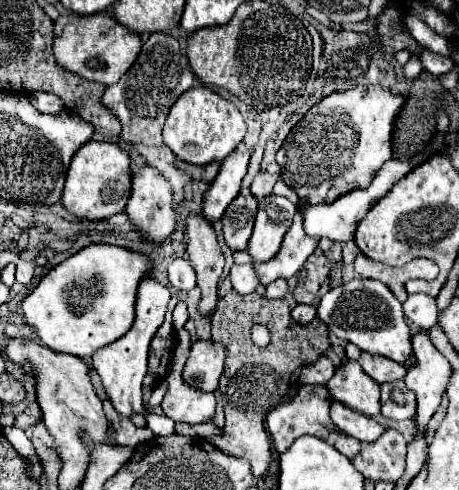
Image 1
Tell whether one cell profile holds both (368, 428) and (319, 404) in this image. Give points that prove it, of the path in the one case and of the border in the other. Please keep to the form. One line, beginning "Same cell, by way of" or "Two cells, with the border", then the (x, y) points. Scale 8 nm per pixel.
Two cells, with the border (334, 401), (330, 407), (330, 417), (335, 426), (341, 432), (357, 438), (362, 443)

